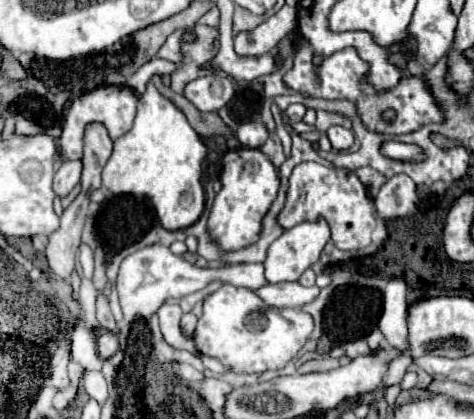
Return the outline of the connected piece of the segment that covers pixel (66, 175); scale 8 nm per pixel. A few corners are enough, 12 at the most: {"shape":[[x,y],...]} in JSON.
{"shape":[[65,160],[53,190],[65,198],[79,184],[81,160]]}

